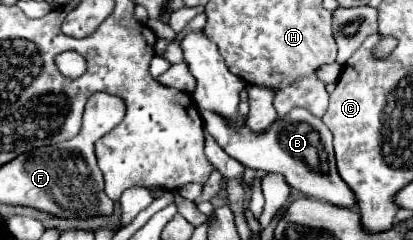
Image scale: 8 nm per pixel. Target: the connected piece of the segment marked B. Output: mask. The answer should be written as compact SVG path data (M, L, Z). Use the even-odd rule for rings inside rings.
M294 107L286 117L276 121L264 135L252 133L248 127L234 131L228 123L210 111L202 111L202 121L206 133L214 137L214 141L244 167L260 169L266 173L282 173L290 187L304 193L306 197L338 205L338 207L356 207L356 197L338 175L334 149L332 149L332 133L328 127L314 115L310 115L302 107Z

